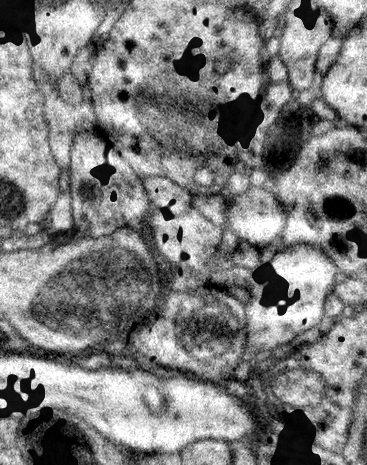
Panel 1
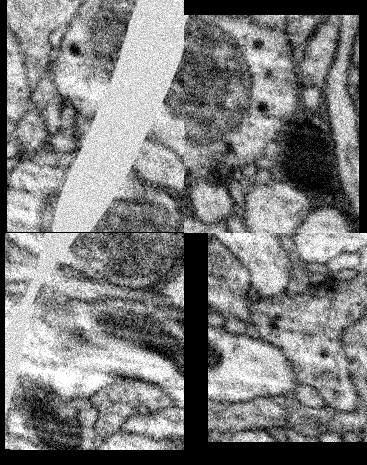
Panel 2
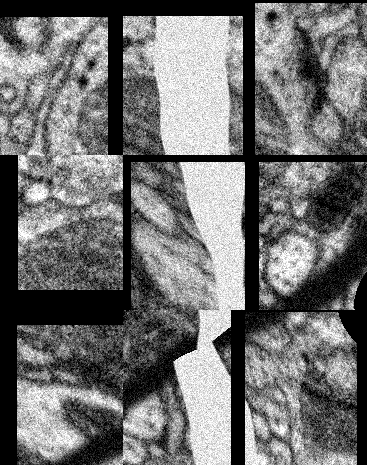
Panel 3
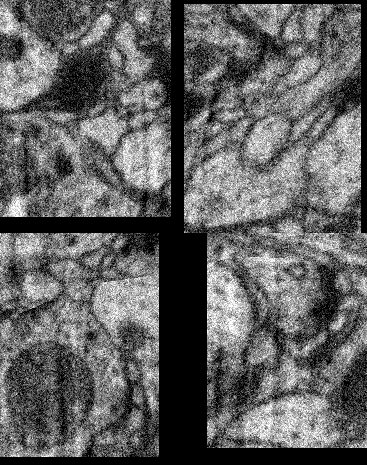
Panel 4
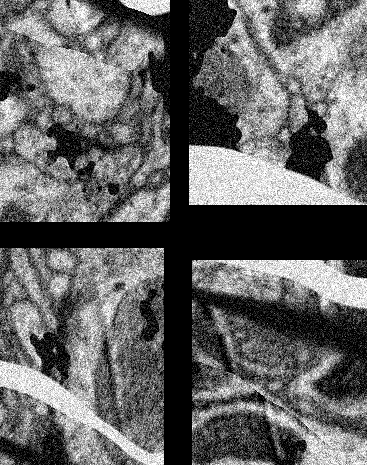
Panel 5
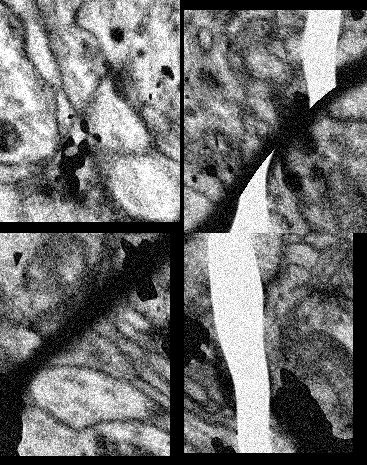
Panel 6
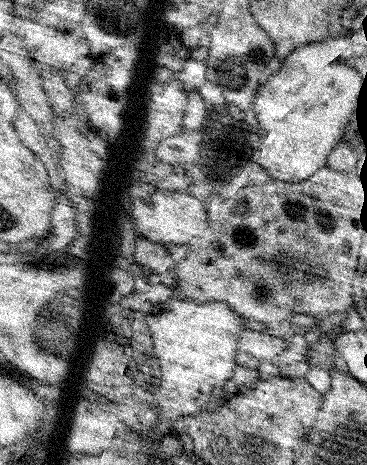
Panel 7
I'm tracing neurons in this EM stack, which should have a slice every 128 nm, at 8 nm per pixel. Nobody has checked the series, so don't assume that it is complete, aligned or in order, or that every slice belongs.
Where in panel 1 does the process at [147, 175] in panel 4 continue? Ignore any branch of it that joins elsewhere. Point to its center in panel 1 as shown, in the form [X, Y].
[254, 215]

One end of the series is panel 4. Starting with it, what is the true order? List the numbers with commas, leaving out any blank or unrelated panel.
4, 6, 7, 1, 3, 5, 2

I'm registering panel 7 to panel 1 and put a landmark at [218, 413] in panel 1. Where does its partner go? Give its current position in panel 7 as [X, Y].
[153, 464]

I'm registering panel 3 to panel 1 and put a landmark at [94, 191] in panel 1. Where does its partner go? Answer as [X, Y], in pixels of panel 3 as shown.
[66, 166]

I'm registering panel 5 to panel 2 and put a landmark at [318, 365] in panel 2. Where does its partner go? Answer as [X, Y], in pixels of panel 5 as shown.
[67, 216]

